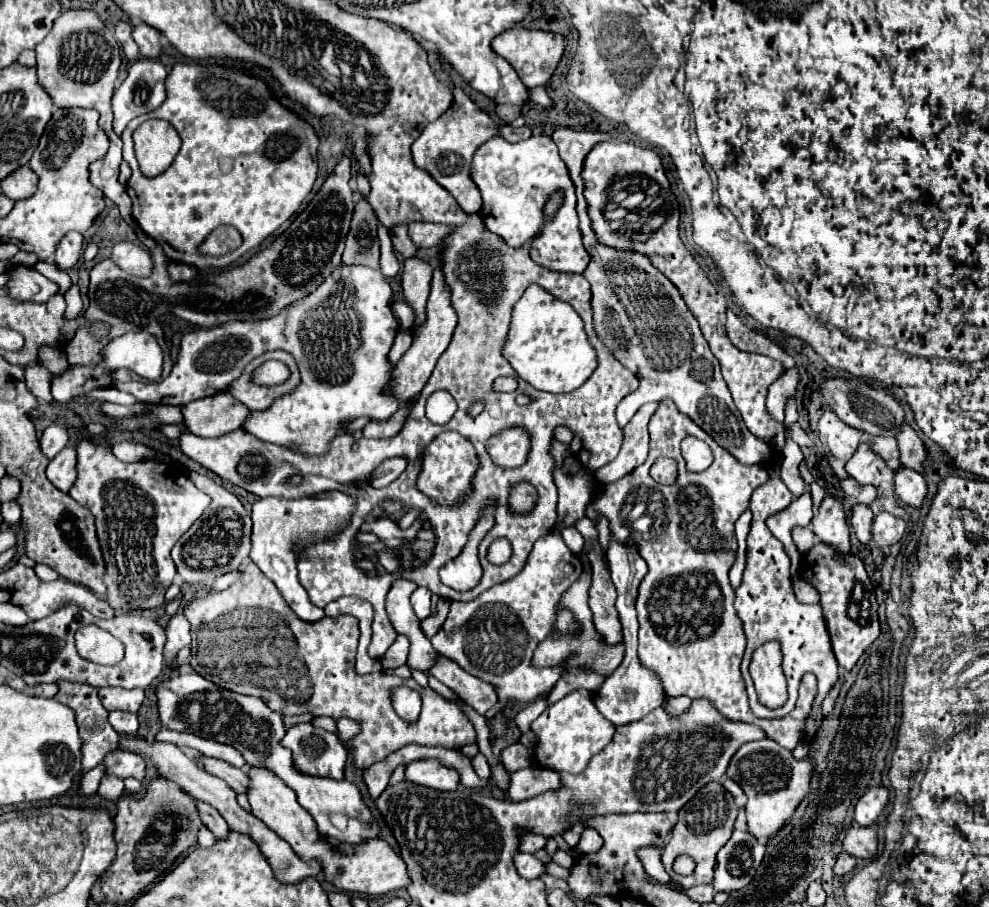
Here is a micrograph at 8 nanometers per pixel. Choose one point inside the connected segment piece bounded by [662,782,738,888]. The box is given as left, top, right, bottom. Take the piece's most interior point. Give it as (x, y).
(705, 824)

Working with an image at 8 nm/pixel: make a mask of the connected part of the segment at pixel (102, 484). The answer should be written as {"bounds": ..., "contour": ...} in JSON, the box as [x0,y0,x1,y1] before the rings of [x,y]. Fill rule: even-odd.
{"bounds":[70,440,210,614],"contour":[[[82,440],[76,450],[78,450],[78,464],[76,464],[78,478],[70,488],[70,496],[78,504],[88,508],[96,518],[96,532],[106,562],[106,574],[104,574],[106,602],[122,614],[132,610],[148,610],[162,606],[164,594],[176,576],[176,566],[174,560],[170,558],[170,550],[178,542],[178,538],[194,524],[194,520],[198,520],[198,516],[202,516],[202,512],[208,508],[210,496],[198,490],[190,482],[188,474],[180,468],[170,466],[168,474],[168,466],[154,462],[126,464],[116,460],[116,456],[110,454],[110,448],[106,444],[92,444],[88,440]]]}

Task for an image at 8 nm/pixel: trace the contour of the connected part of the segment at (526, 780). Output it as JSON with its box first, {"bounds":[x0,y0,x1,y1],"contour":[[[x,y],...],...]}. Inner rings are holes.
{"bounds":[507,766,560,802],"contour":[[[538,766],[516,771],[512,776],[512,786],[507,791],[507,799],[513,802],[530,799],[548,788],[560,788],[560,776],[554,770],[542,770]]]}

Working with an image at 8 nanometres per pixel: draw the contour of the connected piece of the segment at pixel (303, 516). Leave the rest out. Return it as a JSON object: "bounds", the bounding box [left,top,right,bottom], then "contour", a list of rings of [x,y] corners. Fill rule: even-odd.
{"bounds":[250,496,350,622],"contour":[[[322,496],[316,500],[284,500],[284,498],[260,498],[252,506],[252,550],[250,560],[276,584],[284,602],[296,612],[298,618],[314,622],[324,616],[324,610],[310,604],[306,590],[300,586],[296,578],[298,554],[306,544],[324,542],[326,536],[334,536],[334,532],[342,532],[350,518],[338,518],[338,512],[318,512]]]}

